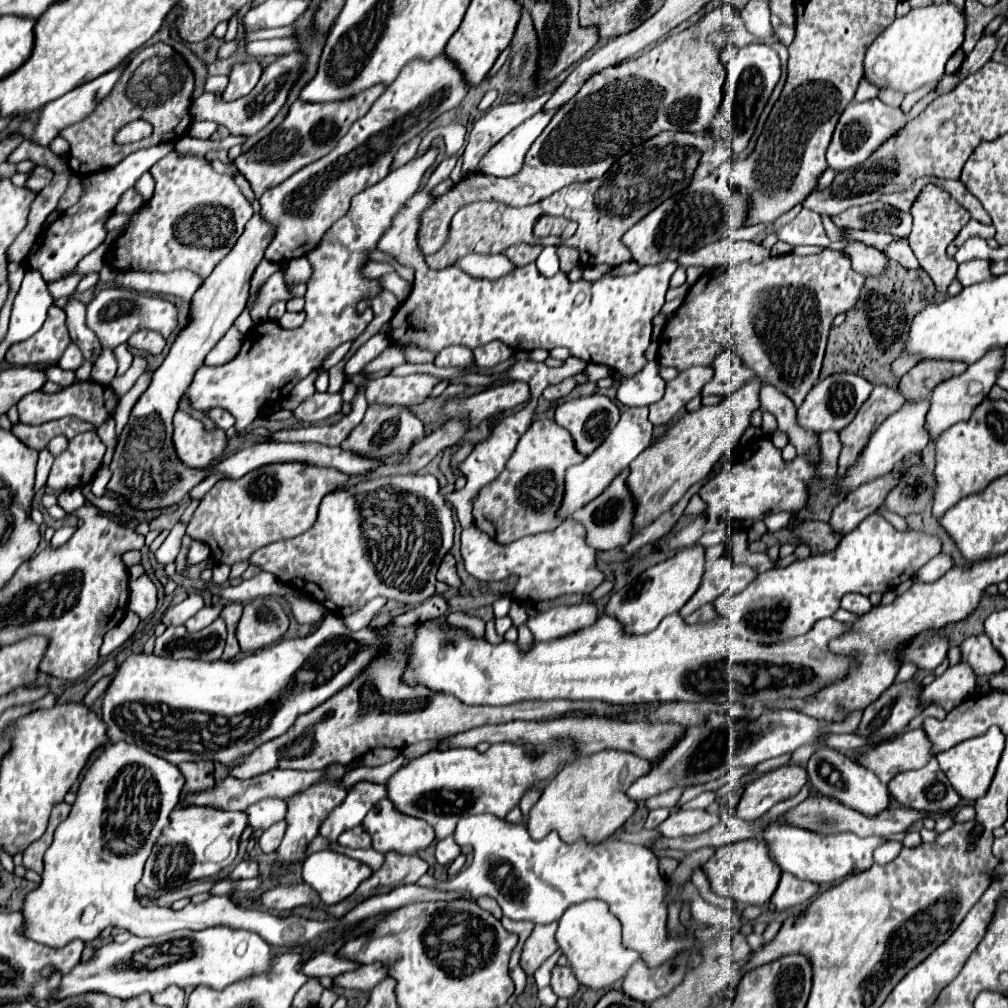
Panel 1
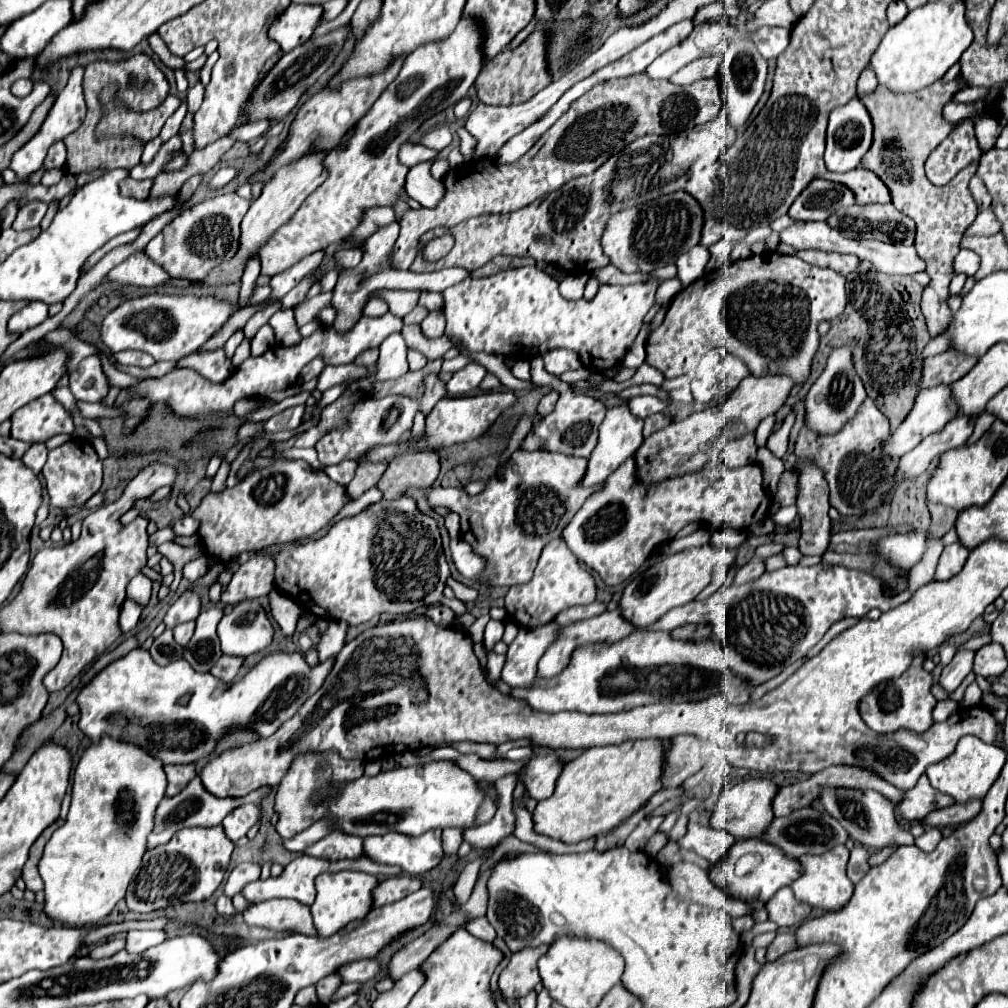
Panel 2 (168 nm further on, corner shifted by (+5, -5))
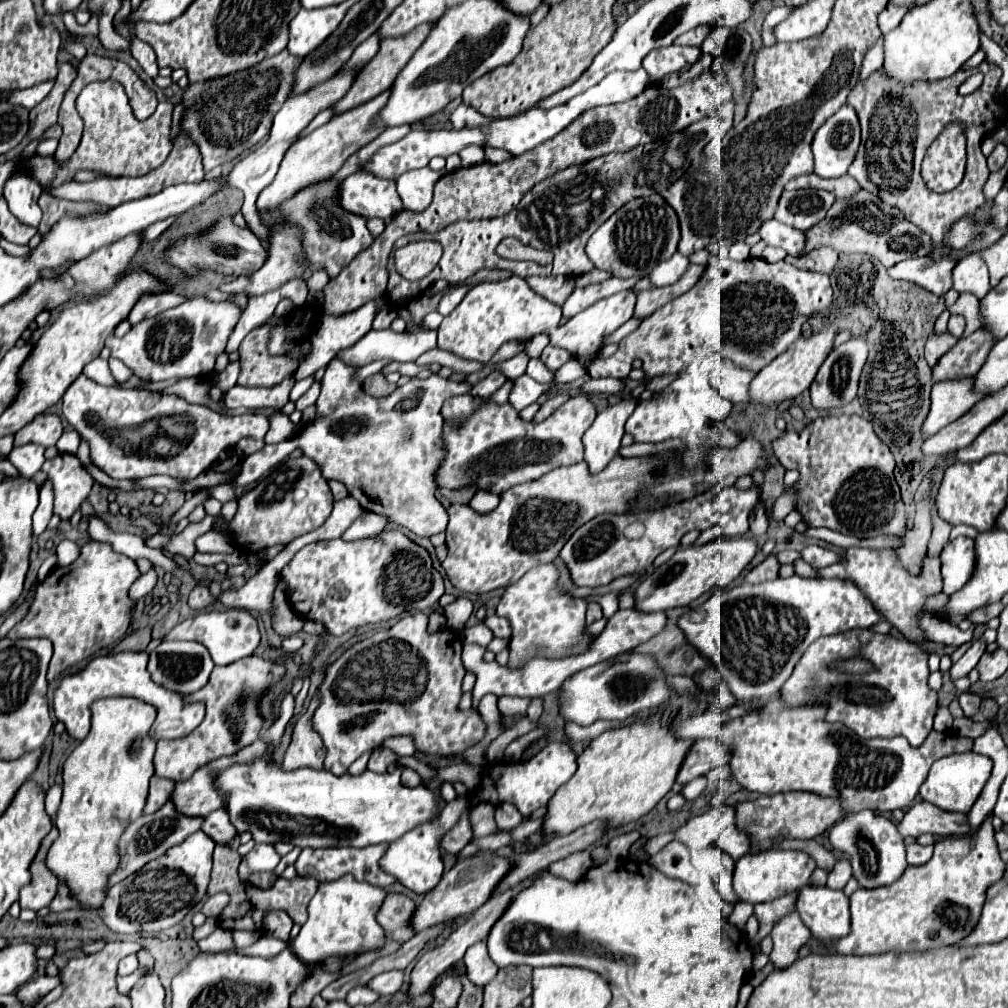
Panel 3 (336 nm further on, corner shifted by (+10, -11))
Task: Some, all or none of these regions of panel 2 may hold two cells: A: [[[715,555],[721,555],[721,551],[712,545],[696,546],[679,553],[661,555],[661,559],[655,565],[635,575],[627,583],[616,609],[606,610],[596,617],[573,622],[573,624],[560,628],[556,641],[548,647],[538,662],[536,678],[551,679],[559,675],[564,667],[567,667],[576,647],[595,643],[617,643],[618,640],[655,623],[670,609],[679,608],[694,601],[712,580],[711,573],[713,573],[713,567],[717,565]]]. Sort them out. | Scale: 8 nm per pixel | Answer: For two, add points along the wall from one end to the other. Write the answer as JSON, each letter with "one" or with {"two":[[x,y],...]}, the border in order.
{"A":{"two":[[618,606],[622,616],[640,629]]}}

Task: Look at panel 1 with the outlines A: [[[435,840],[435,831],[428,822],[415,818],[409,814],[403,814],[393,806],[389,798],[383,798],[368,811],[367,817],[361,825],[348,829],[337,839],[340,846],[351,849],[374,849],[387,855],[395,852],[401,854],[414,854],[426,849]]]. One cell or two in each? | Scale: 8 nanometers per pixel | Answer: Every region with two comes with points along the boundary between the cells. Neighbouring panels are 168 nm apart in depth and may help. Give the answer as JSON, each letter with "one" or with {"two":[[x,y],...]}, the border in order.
{"A":{"two":[[360,825],[371,838],[371,846],[373,848]]}}

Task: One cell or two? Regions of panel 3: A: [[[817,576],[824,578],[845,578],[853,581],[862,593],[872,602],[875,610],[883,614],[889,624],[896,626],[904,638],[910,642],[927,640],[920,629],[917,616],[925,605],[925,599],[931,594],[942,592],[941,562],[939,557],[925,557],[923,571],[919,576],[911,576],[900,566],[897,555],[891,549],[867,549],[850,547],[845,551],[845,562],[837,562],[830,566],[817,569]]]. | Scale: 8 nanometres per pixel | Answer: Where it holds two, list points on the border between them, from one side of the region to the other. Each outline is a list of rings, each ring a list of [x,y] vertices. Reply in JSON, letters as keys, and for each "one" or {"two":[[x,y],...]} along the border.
{"A":"one"}

